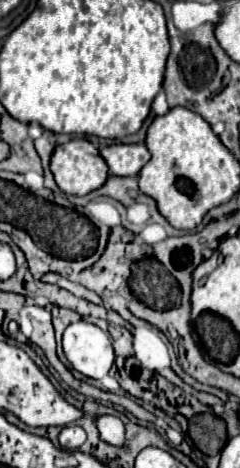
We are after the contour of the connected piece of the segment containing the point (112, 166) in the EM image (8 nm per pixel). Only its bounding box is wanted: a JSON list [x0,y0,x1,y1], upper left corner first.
[101,143,151,177]

